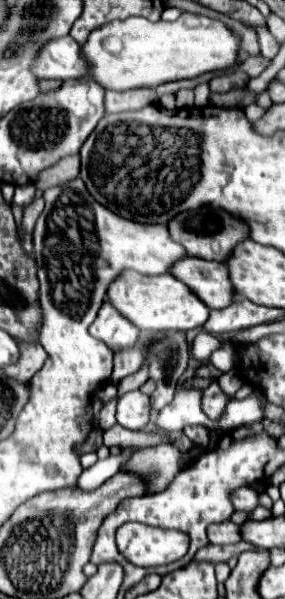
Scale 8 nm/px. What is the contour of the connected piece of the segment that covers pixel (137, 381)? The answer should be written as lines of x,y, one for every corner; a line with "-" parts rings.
145,360
139,372
135,372
135,374
131,374
131,376
127,376
127,378
123,378
123,380
119,382
119,386
117,386
117,388
119,388
119,396
125,394
125,392
129,392
129,390
141,388
147,380
149,380
149,368
147,368
147,360

